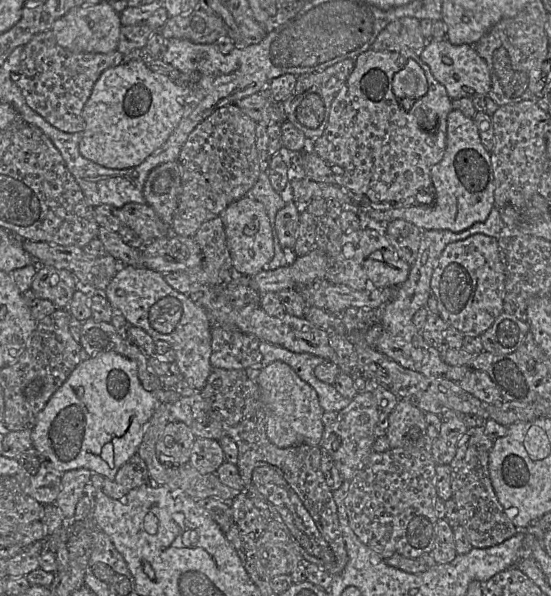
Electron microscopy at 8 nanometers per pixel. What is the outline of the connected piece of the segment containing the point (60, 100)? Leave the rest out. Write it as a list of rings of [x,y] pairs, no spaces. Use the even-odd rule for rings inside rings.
[[[41,32],[23,48],[17,86],[31,109],[64,133],[83,130],[83,109],[102,73],[121,64],[124,55],[81,54],[62,49],[50,32]]]

